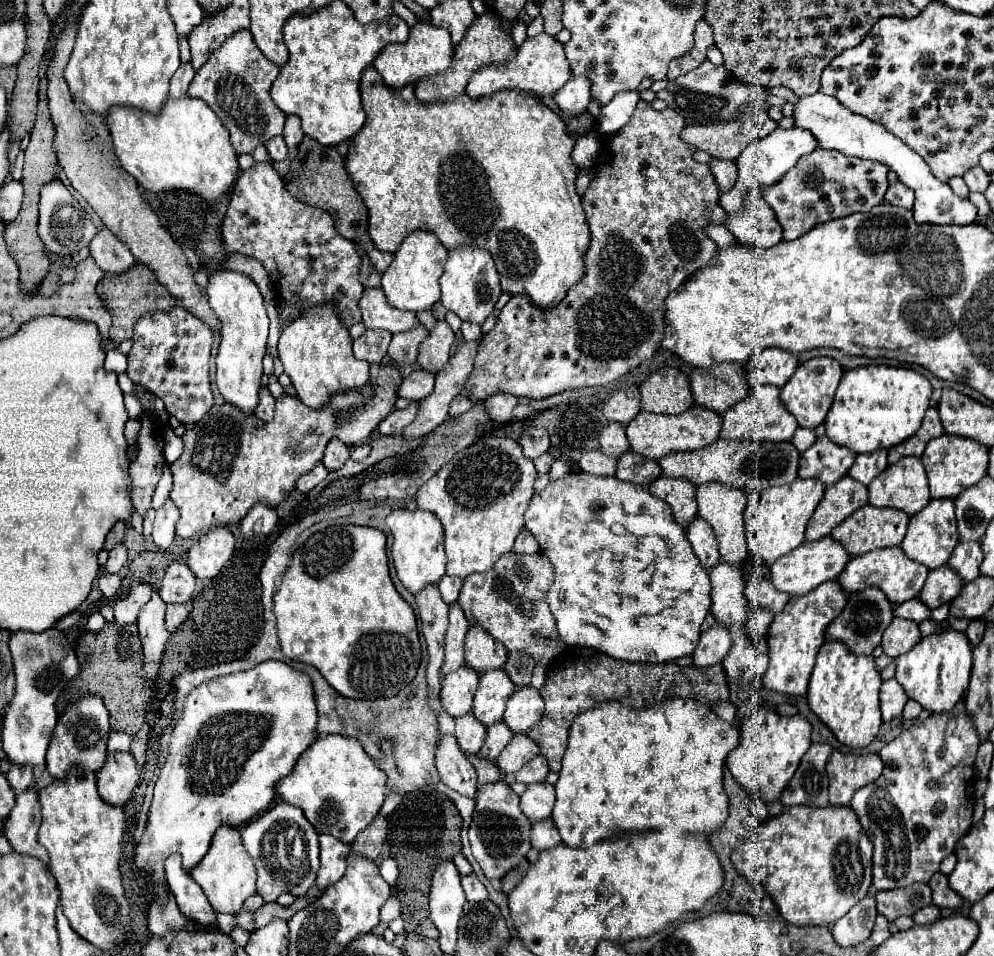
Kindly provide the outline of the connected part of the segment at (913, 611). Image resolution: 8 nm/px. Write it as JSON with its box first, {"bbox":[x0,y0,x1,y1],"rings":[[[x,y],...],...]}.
{"bbox":[894,598,930,622],"rings":[[[912,598],[912,600],[906,600],[906,602],[898,604],[894,614],[900,616],[900,618],[922,622],[922,620],[926,620],[930,616],[930,608],[920,598]]]}

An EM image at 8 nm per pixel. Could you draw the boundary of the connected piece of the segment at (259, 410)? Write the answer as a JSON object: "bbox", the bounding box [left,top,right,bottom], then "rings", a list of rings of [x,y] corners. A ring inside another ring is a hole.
{"bbox":[254,386,274,422],"rings":[[[266,386],[260,388],[260,402],[258,402],[254,414],[264,422],[274,418],[274,396],[270,394],[270,390]]]}

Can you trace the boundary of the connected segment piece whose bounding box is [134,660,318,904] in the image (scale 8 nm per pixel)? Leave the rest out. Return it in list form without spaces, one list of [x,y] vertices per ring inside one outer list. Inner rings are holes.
[[[278,660],[262,662],[248,672],[220,676],[190,692],[182,716],[172,730],[168,756],[154,786],[146,830],[134,852],[136,870],[144,872],[154,882],[154,900],[166,904],[170,894],[164,874],[164,862],[168,856],[180,854],[182,868],[192,870],[206,856],[218,828],[238,828],[268,810],[276,794],[276,784],[292,772],[300,754],[312,744],[316,722],[310,678]]]

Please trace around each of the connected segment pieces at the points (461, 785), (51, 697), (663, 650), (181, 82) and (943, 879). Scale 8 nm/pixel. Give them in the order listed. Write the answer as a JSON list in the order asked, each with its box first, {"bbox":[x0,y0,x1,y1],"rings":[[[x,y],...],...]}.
[{"bbox":[436,736,476,798],"rings":[[[442,736],[436,750],[436,768],[446,786],[462,796],[476,798],[476,768],[468,762],[454,736]]]},{"bbox":[2,628,78,766],"rings":[[[48,628],[38,634],[12,634],[10,652],[14,660],[16,692],[6,706],[6,716],[2,724],[2,746],[10,762],[38,766],[44,764],[52,730],[56,726],[56,700],[64,686],[78,674],[78,660],[64,634],[56,628]]]},{"bbox":[524,472,732,666],"rings":[[[570,472],[564,478],[552,480],[542,492],[532,496],[524,520],[526,528],[536,536],[540,552],[554,568],[554,582],[544,594],[544,600],[556,618],[558,636],[568,646],[594,648],[632,664],[664,664],[684,656],[692,656],[696,666],[722,664],[732,648],[730,628],[716,624],[700,636],[700,624],[712,606],[712,582],[708,570],[700,566],[700,560],[692,552],[684,528],[674,520],[670,506],[650,494],[648,488],[614,476]]]},{"bbox":[170,62,194,98],"rings":[[[184,62],[180,64],[180,68],[174,72],[172,80],[170,80],[170,98],[182,98],[186,96],[186,90],[188,90],[188,84],[192,82],[194,78],[194,68],[190,66],[190,62]]]},{"bbox":[928,872,962,910],"rings":[[[936,872],[934,878],[928,882],[932,888],[932,902],[940,908],[950,908],[950,910],[958,910],[962,906],[962,898],[950,888],[948,884],[948,876],[942,872]]]}]

